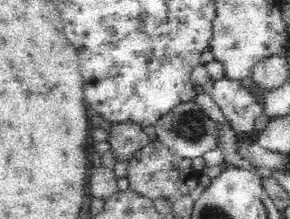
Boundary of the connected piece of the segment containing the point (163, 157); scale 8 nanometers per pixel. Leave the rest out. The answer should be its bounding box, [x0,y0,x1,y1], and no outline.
[126,139,200,202]

